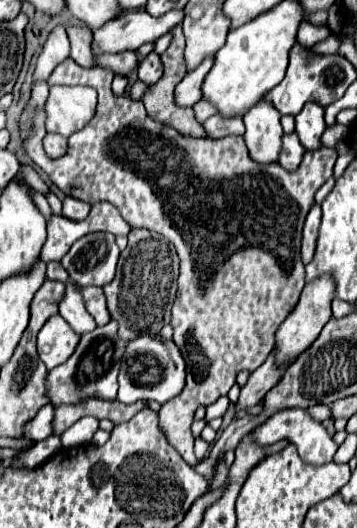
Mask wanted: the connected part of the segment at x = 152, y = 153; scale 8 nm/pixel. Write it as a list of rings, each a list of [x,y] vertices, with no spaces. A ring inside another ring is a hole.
[[[67,57],[62,63],[60,63],[54,69],[54,81],[56,85],[75,86],[79,85],[91,85],[97,89],[99,93],[99,105],[97,105],[97,117],[93,117],[81,131],[75,131],[71,135],[71,151],[67,151],[63,157],[59,159],[51,159],[43,148],[43,138],[47,131],[45,128],[46,114],[44,110],[38,110],[33,121],[31,121],[31,133],[27,139],[23,139],[23,149],[27,151],[27,155],[49,175],[49,179],[65,193],[65,195],[71,195],[71,197],[77,197],[85,203],[95,203],[95,201],[109,201],[113,203],[123,219],[131,225],[131,227],[145,227],[149,231],[155,231],[155,233],[161,233],[163,237],[167,237],[175,249],[177,249],[177,255],[181,259],[181,273],[179,273],[179,279],[177,279],[177,305],[183,309],[183,311],[175,311],[175,303],[173,303],[173,311],[171,311],[171,325],[173,325],[173,341],[177,343],[177,347],[181,349],[183,357],[185,357],[185,363],[187,363],[187,385],[185,389],[175,397],[171,399],[169,403],[165,403],[159,411],[159,429],[163,431],[163,435],[167,437],[167,441],[181,453],[181,457],[189,463],[189,465],[195,465],[197,463],[197,457],[193,453],[193,435],[189,433],[189,427],[193,423],[193,413],[199,405],[211,405],[219,395],[225,395],[231,385],[235,383],[235,375],[243,369],[247,371],[255,371],[259,365],[263,365],[263,361],[267,359],[267,355],[271,353],[273,349],[273,333],[275,329],[279,327],[279,323],[287,317],[287,313],[297,305],[299,301],[299,295],[301,295],[301,289],[305,286],[305,265],[301,261],[301,255],[299,255],[299,245],[301,245],[301,229],[303,229],[303,221],[311,209],[311,205],[315,203],[315,191],[333,175],[333,165],[339,157],[337,149],[335,147],[319,147],[315,151],[305,151],[303,155],[303,161],[301,161],[301,167],[297,167],[295,171],[287,171],[283,169],[279,163],[269,163],[269,165],[263,165],[263,163],[255,163],[255,159],[251,159],[251,155],[247,155],[247,145],[243,143],[243,137],[237,137],[237,135],[231,135],[231,137],[223,137],[223,139],[205,139],[205,137],[185,137],[181,133],[177,133],[175,129],[163,125],[163,123],[157,123],[153,121],[147,113],[145,113],[145,107],[141,101],[131,101],[131,97],[115,97],[113,91],[111,91],[111,81],[113,81],[113,73],[107,71],[107,69],[101,69],[101,67],[93,67],[93,69],[85,69],[81,65],[77,65],[71,57]]]

